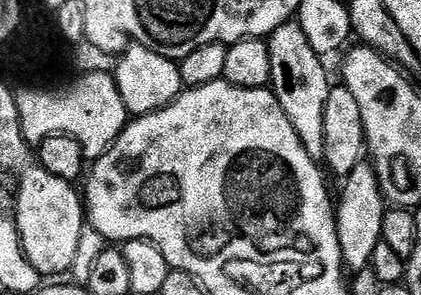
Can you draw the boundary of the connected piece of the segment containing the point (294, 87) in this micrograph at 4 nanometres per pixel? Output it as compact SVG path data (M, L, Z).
M293 20L279 26L269 34L267 39L270 52L270 76L272 77L270 89L272 95L278 100L282 112L294 124L294 132L298 132L298 140L306 148L311 158L320 160L324 156L324 133L322 120L328 99L330 81L324 71L321 55L310 48L310 40L306 40L306 32L302 32L299 21Z

